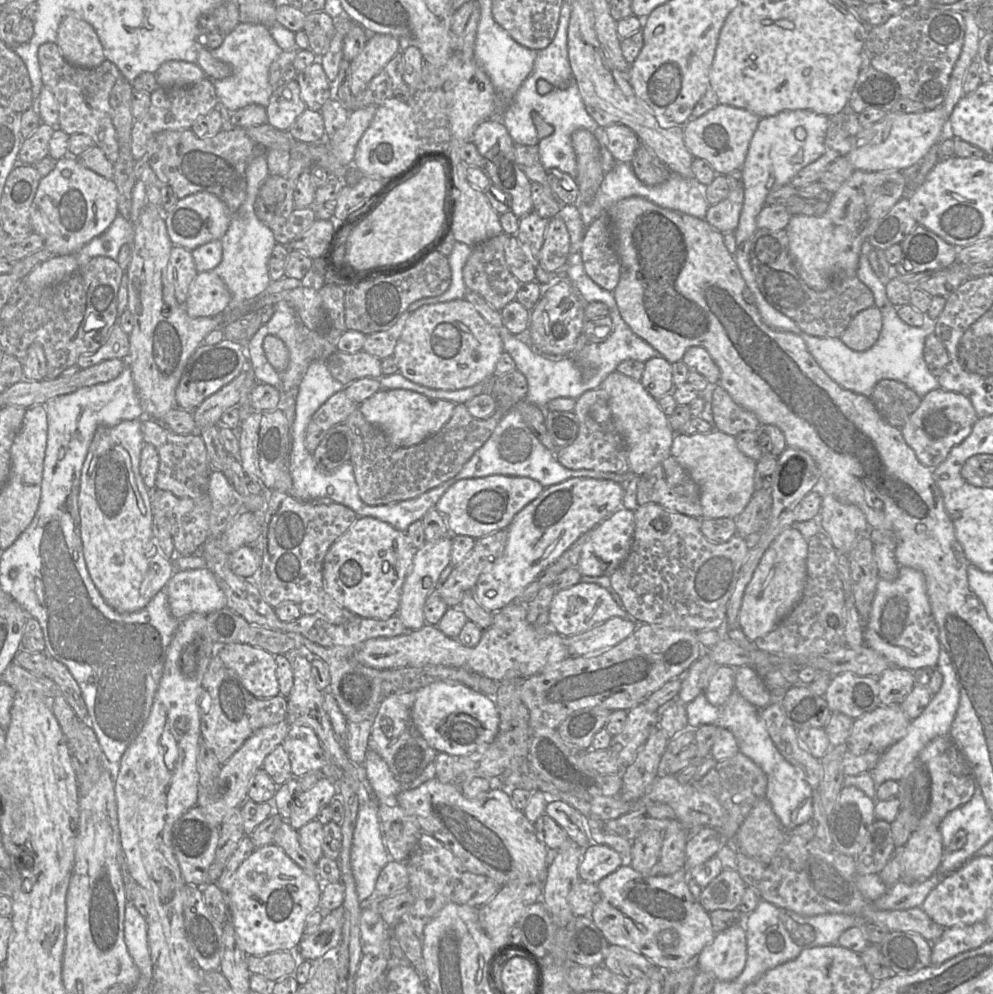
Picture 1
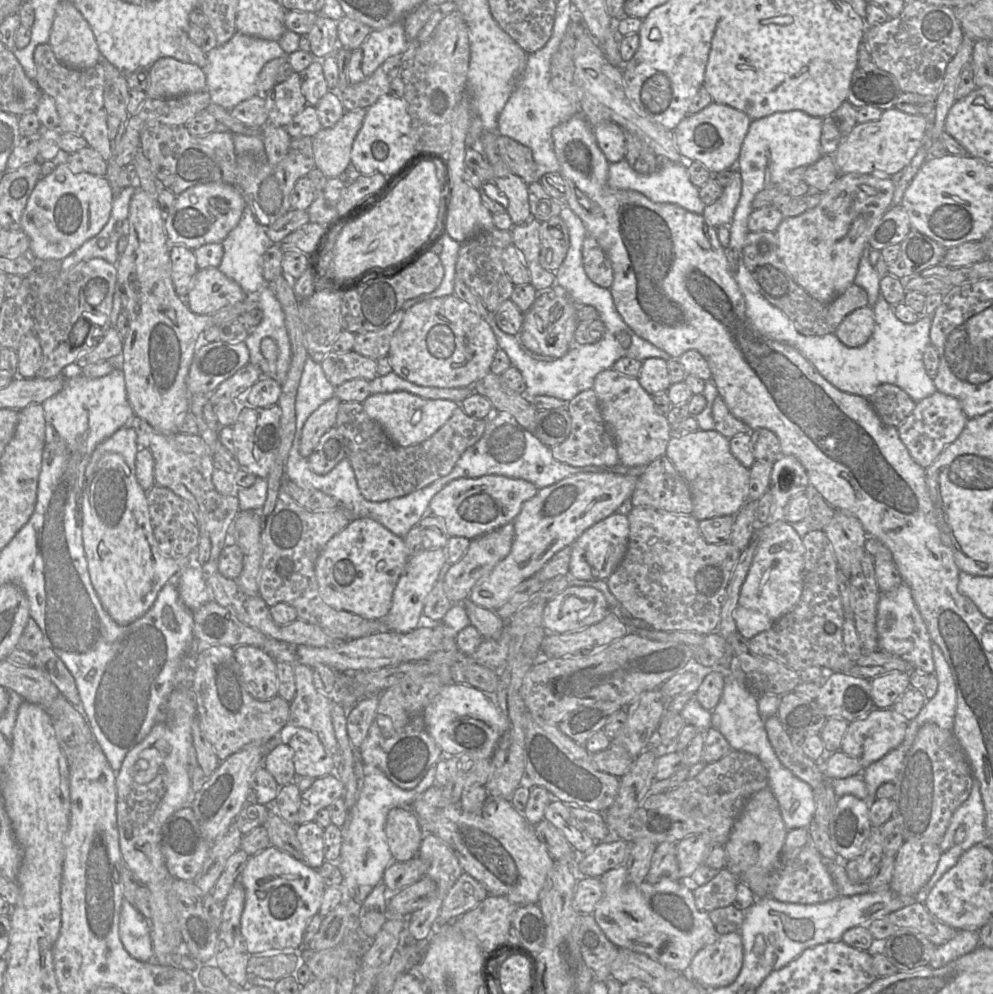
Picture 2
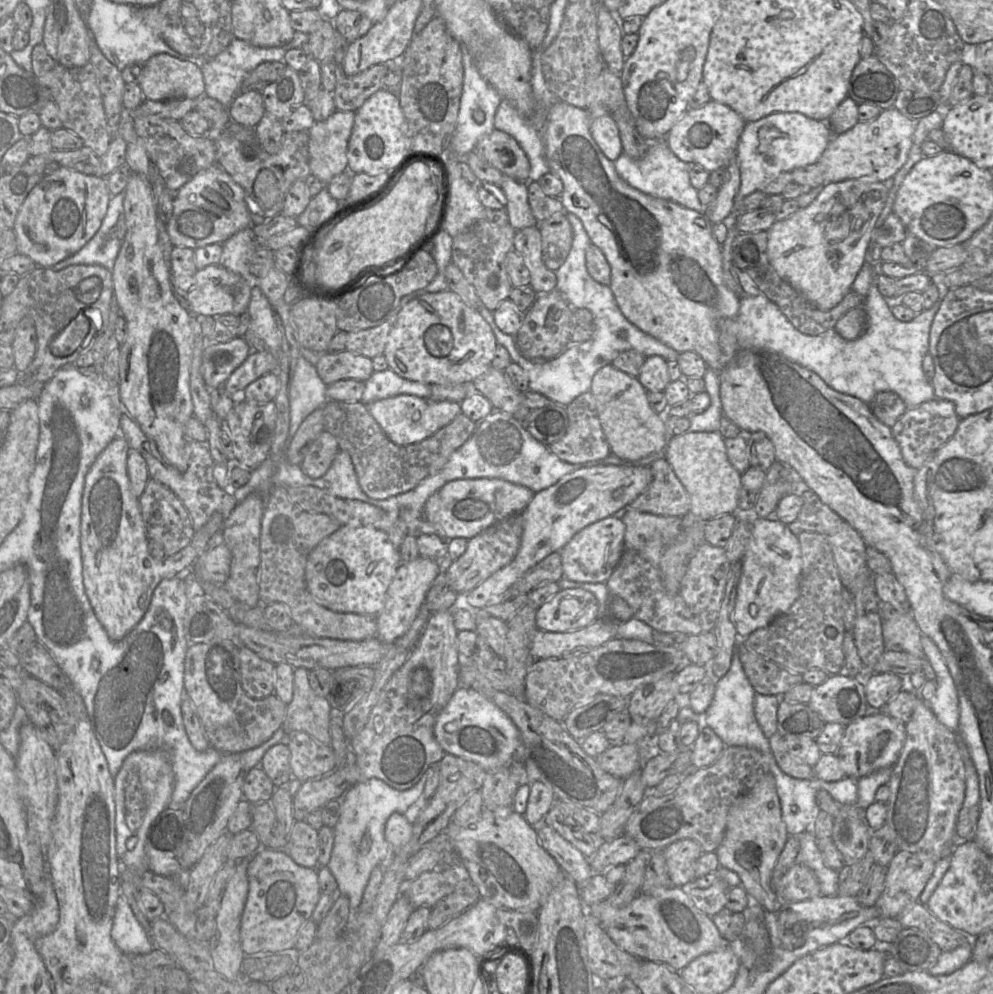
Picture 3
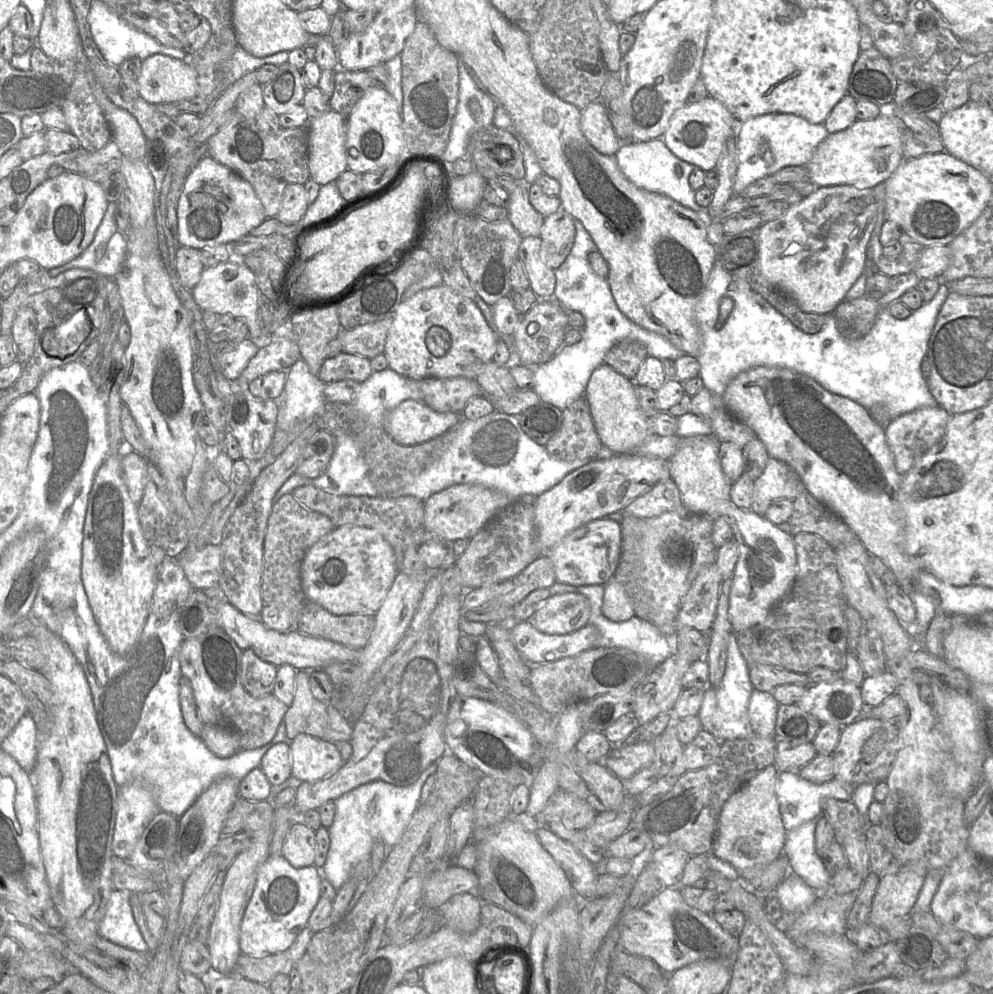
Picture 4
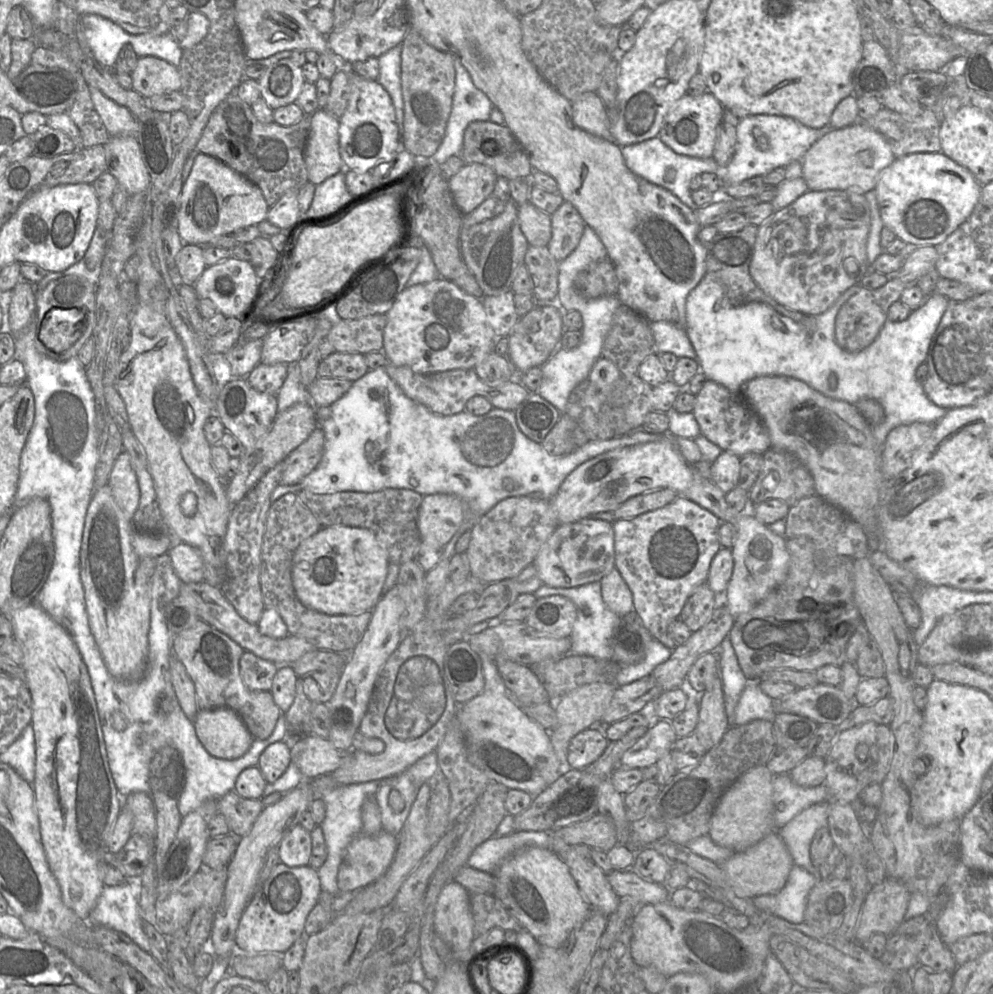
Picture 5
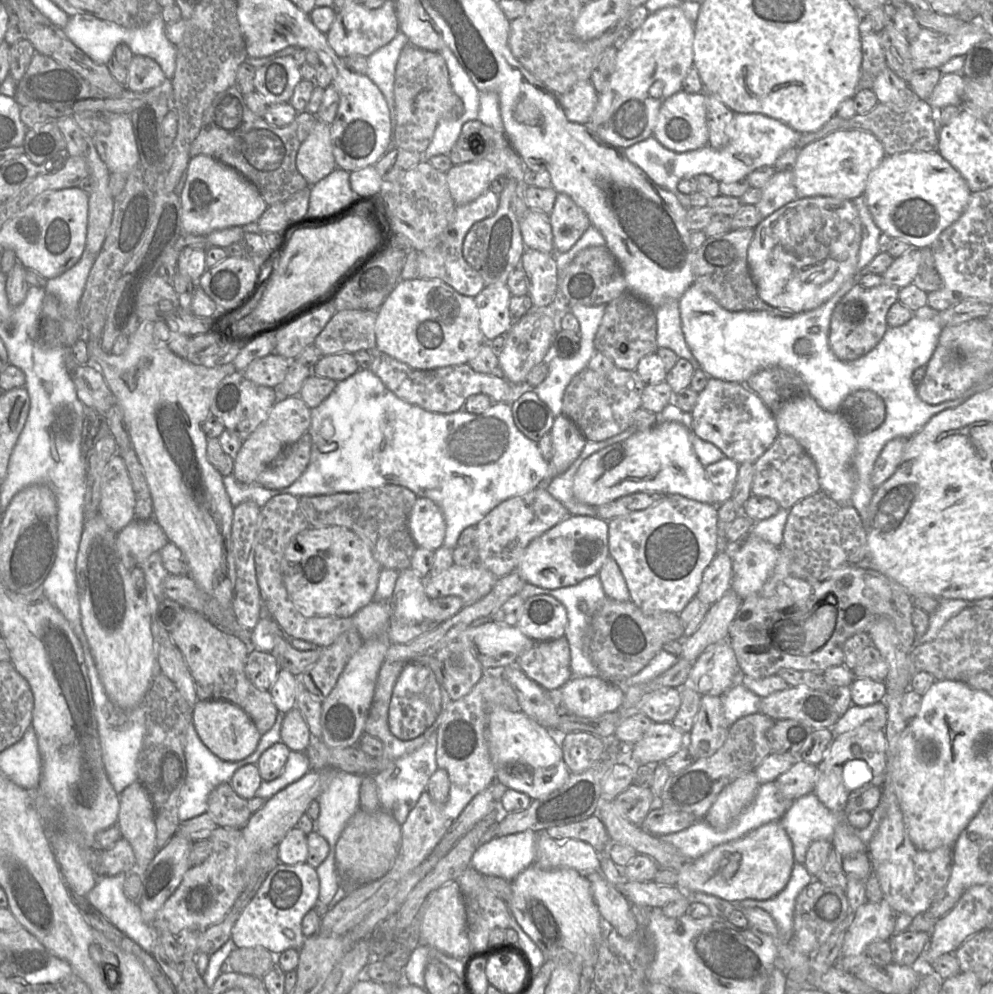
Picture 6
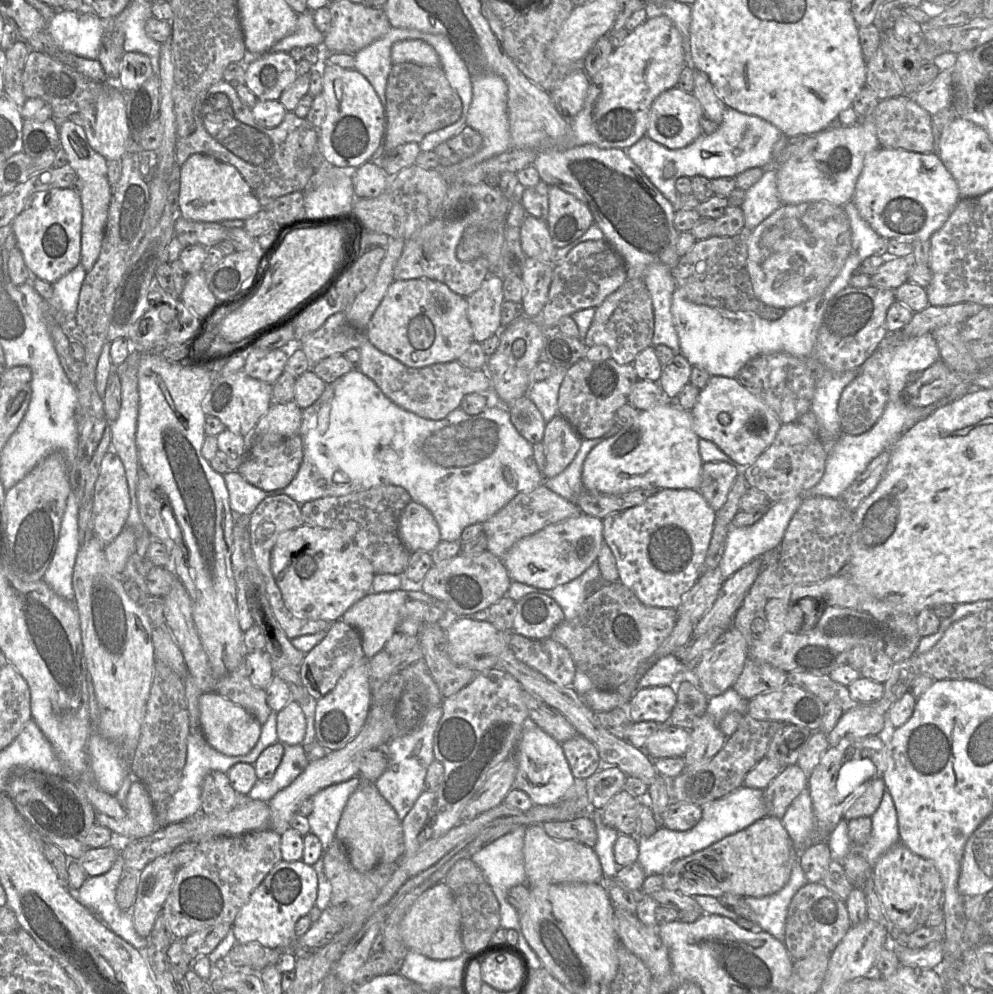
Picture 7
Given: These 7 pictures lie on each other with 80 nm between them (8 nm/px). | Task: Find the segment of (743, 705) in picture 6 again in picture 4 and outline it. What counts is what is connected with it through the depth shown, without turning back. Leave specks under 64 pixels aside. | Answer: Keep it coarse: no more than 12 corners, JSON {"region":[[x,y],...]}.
{"region":[[754,689],[748,715],[755,735],[776,738],[780,703]]}

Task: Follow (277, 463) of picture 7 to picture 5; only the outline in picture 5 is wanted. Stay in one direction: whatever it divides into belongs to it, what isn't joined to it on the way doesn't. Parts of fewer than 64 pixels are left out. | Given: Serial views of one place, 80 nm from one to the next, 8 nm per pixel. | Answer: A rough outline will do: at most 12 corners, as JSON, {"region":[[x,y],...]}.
{"region":[[321,427],[284,460],[280,485],[298,484],[320,463]]}

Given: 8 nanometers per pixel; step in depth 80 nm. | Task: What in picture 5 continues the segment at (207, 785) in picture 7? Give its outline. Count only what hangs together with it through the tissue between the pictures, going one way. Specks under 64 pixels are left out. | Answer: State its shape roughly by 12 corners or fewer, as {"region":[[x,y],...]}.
{"region":[[235,790],[217,799],[229,833],[250,832],[263,809],[261,799]]}

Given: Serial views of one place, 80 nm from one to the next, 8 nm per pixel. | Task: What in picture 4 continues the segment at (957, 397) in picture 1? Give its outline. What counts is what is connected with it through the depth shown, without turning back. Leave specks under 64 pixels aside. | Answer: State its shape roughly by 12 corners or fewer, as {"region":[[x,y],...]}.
{"region":[[921,407],[885,426],[900,475],[943,437],[951,414]]}

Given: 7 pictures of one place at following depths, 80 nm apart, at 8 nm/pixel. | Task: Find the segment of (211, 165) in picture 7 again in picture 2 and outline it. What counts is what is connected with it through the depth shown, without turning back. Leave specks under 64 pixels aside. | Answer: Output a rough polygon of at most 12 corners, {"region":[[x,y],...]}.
{"region":[[209,182],[176,196],[164,216],[171,245],[222,243],[245,198]]}

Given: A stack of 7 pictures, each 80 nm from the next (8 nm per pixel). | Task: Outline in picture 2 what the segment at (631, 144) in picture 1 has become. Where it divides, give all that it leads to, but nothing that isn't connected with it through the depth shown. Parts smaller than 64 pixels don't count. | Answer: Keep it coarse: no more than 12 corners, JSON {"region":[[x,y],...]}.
{"region":[[607,121],[593,127],[607,160],[626,156],[626,131]]}

